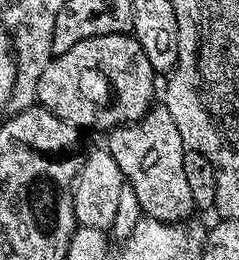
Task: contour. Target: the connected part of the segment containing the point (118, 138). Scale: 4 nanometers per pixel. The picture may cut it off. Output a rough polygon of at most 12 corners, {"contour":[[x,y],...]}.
{"contour":[[152,106],[106,151],[153,219],[193,209],[185,146]]}

